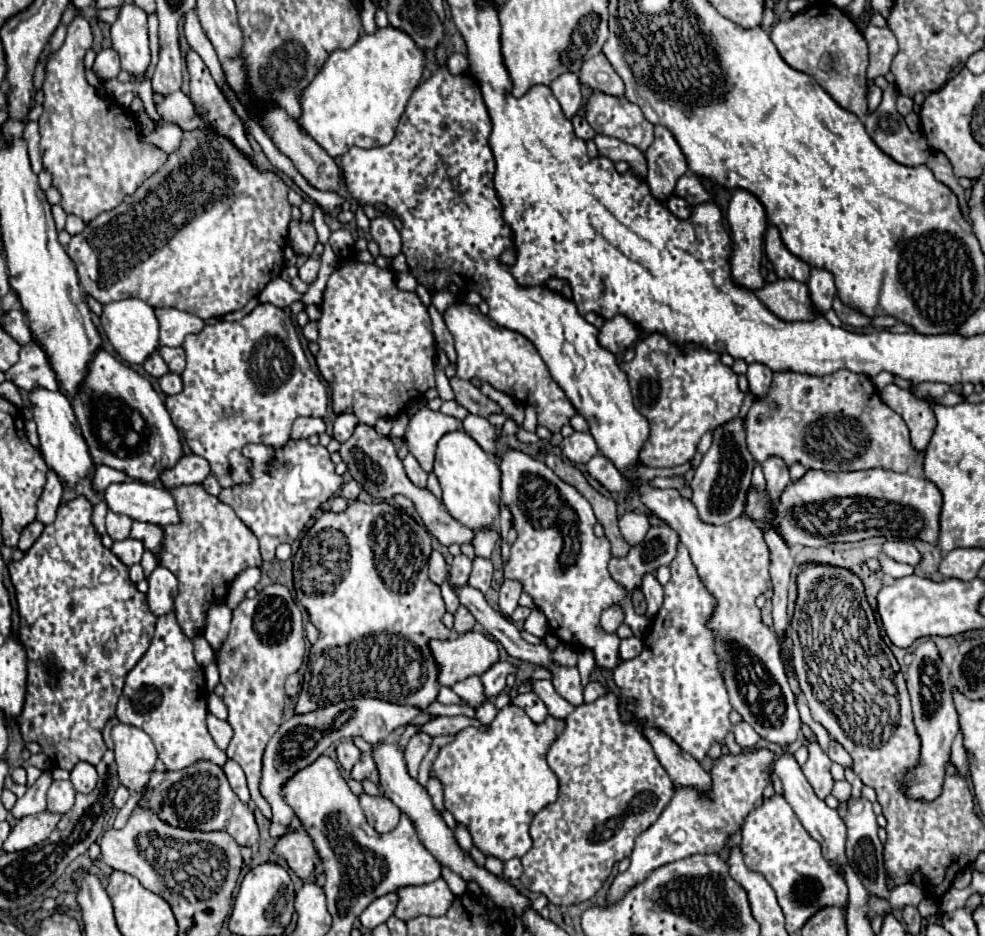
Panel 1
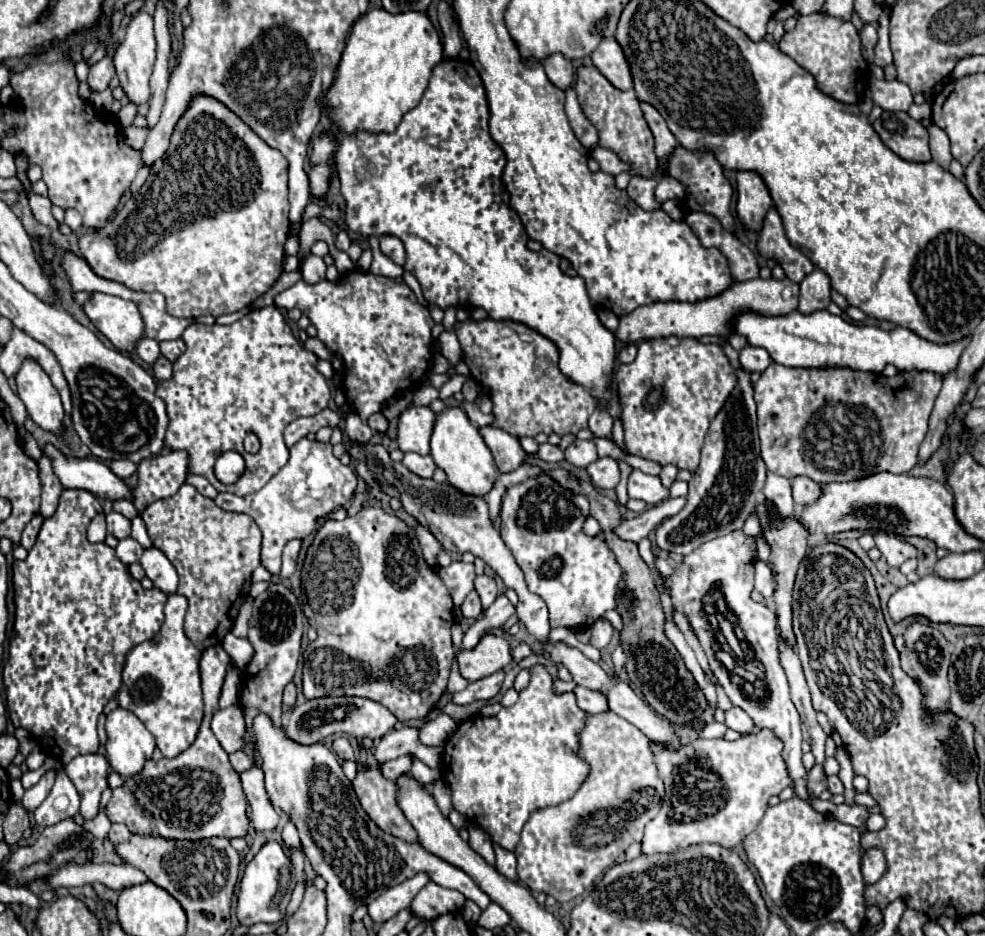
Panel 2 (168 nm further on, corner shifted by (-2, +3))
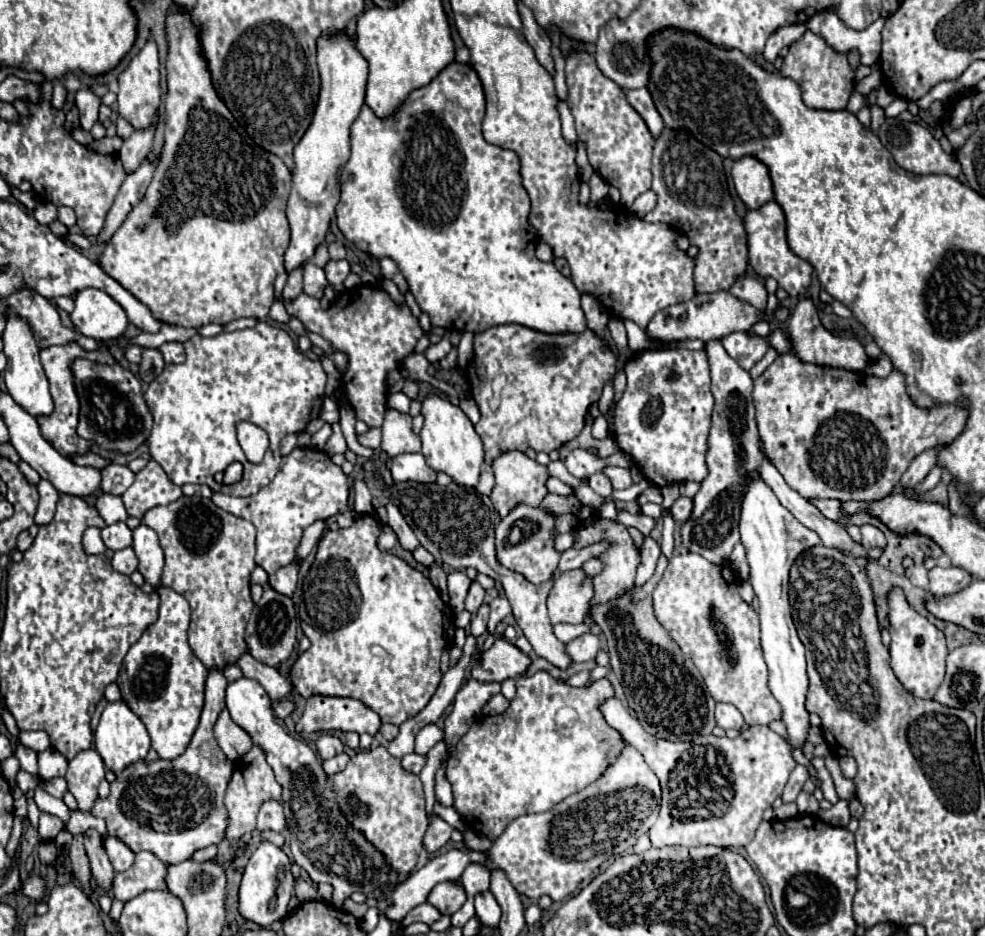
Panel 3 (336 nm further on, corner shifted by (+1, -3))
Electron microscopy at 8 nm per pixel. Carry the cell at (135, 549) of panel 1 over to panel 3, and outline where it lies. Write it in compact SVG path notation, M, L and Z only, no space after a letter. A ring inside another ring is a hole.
M125 547L121 551L117 551L113 555L113 569L123 573L123 575L131 575L137 569L137 557L135 551L131 547Z

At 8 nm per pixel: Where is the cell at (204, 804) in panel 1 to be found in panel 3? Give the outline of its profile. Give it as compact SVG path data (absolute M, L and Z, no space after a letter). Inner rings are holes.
M209 671L201 721L183 755L173 761L133 763L111 783L109 797L97 799L91 815L105 819L107 837L121 839L133 853L151 851L167 865L187 861L195 851L225 839L227 809L223 797L233 775L233 761L225 757L213 735L213 725L225 709L225 687L225 675Z

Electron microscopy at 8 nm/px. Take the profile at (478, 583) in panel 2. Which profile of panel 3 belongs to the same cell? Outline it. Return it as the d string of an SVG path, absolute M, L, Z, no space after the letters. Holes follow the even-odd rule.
M481 605L481 609L477 611L477 615L471 619L471 627L469 633L475 637L481 637L487 633L487 619L489 619L489 605Z

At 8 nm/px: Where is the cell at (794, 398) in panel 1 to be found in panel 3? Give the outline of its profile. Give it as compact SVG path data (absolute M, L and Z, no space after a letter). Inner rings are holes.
M779 355L765 369L765 373L759 375L753 383L755 383L753 385L753 403L755 403L755 411L757 411L757 427L759 427L759 437L765 443L765 453L771 459L771 463L777 467L777 471L783 475L783 479L789 483L789 487L793 487L805 499L839 499L839 501L875 501L875 499L881 499L893 491L893 487L899 483L901 475L907 471L909 463L921 451L927 451L927 449L933 449L933 447L939 447L939 445L953 441L965 429L965 421L967 421L967 405L937 405L933 409L915 407L913 401L909 399L907 391L905 391L905 377L897 369L893 369L887 379L865 377L859 383L859 373L855 373L855 371L803 363L795 355Z

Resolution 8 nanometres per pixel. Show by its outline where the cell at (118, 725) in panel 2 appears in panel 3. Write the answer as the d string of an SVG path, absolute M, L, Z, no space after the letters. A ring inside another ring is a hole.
M123 699L115 703L107 703L99 719L99 731L95 731L95 749L101 755L107 769L121 773L127 765L145 759L149 747L151 747L151 741L149 741L149 733L143 721L127 707L127 703Z

